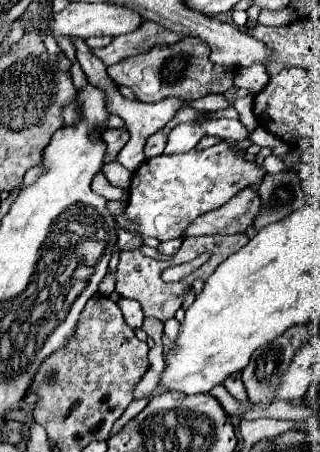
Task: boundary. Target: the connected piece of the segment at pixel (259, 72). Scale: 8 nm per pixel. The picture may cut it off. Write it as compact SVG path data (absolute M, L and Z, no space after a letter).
M253 64L249 68L237 68L233 80L237 88L247 88L251 94L259 94L267 86L269 74L261 64Z

